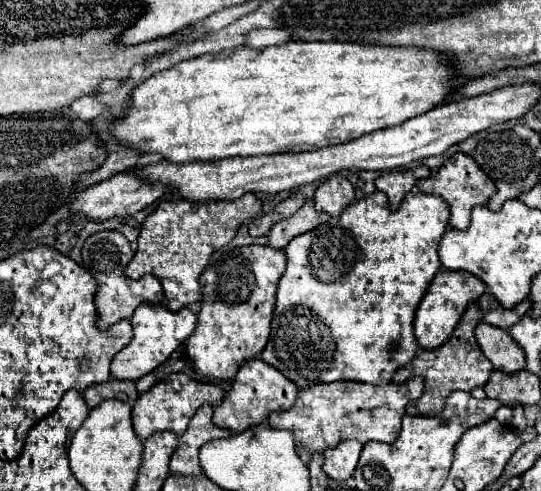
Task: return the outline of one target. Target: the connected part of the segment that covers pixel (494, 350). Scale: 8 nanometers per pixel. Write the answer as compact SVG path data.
M481 323L475 329L475 337L483 355L493 363L495 371L517 373L525 369L525 353L521 345L509 335L509 331Z

